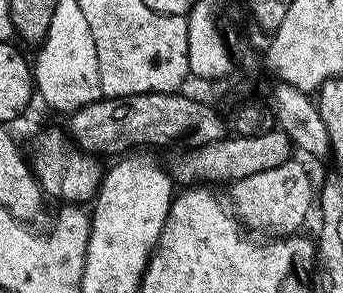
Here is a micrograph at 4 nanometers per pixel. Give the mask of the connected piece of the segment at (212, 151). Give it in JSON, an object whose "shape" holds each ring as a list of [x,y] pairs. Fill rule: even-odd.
{"shape":[[[279,128],[269,132],[248,135],[229,135],[217,143],[199,146],[195,150],[186,150],[184,157],[171,169],[172,178],[183,185],[211,183],[207,181],[229,181],[238,183],[247,180],[263,170],[279,167],[292,158],[293,146],[290,138]]]}

